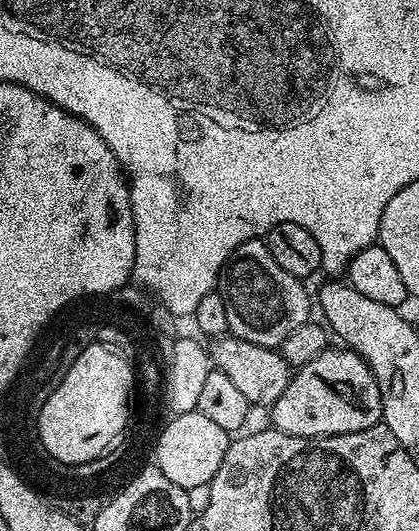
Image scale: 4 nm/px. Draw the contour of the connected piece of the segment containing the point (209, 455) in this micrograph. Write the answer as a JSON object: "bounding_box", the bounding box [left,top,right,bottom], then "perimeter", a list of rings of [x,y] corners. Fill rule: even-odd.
{"bounding_box":[158,410,231,492],"perimeter":[[[197,410],[173,417],[174,426],[168,426],[166,438],[162,438],[162,450],[158,450],[158,458],[162,458],[162,470],[166,470],[165,475],[172,480],[172,484],[180,484],[180,488],[188,492],[194,492],[197,486],[209,487],[220,468],[220,460],[224,460],[224,452],[228,452],[231,435]]]}

